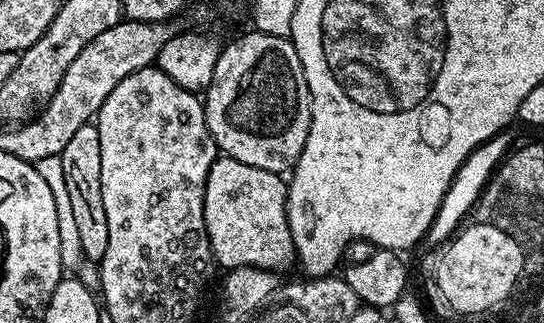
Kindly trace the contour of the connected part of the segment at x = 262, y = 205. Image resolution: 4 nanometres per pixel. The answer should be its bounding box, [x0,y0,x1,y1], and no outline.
[204,157,296,272]

